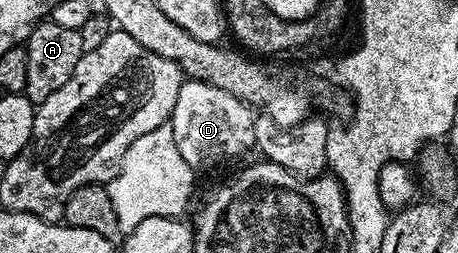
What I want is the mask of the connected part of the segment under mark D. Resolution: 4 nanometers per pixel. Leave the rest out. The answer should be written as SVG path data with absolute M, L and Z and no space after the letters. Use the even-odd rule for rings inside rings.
M188 79L178 91L178 103L174 103L170 124L182 159L186 159L192 169L203 171L255 146L253 120L253 110L230 95L230 91L222 91L222 87L214 87L205 81Z

